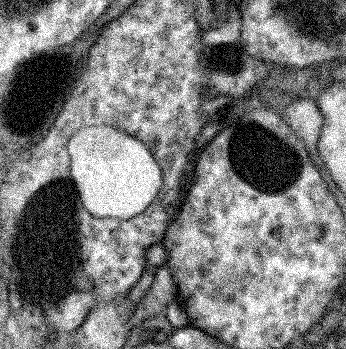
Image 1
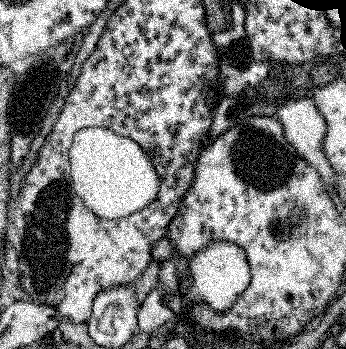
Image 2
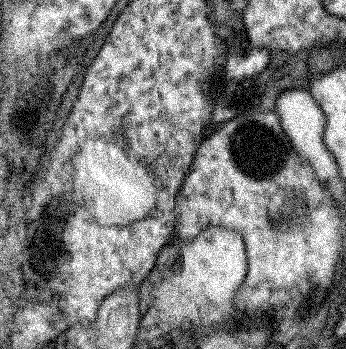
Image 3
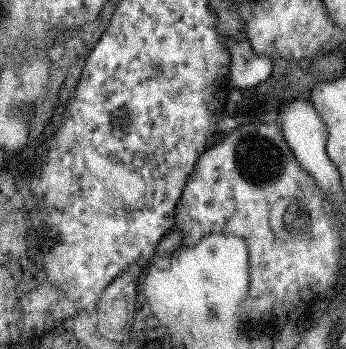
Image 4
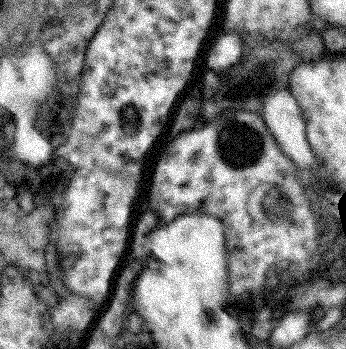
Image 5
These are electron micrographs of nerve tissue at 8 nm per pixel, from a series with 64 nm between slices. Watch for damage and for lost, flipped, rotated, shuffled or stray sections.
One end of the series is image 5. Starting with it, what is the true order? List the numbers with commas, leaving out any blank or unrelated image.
5, 4, 3, 2, 1

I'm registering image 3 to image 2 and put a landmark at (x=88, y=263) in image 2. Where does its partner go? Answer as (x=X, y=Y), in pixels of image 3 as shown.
(x=90, y=272)

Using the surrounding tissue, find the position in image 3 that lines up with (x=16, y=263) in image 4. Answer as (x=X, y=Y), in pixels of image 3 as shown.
(x=18, y=272)

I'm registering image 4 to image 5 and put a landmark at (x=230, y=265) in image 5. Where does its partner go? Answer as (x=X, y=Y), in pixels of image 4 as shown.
(x=254, y=282)

